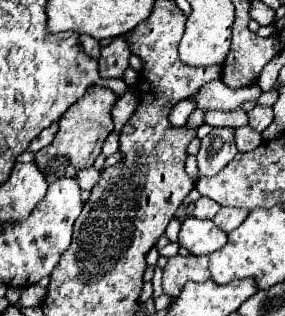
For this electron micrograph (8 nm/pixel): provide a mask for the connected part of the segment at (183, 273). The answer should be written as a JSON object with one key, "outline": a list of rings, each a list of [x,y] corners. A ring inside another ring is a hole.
{"outline":[[[205,255],[171,257],[167,267],[163,269],[163,291],[169,297],[177,297],[177,295],[181,295],[187,281],[197,281],[197,283],[207,281],[211,277],[207,265],[209,265],[209,257],[205,257]]]}

